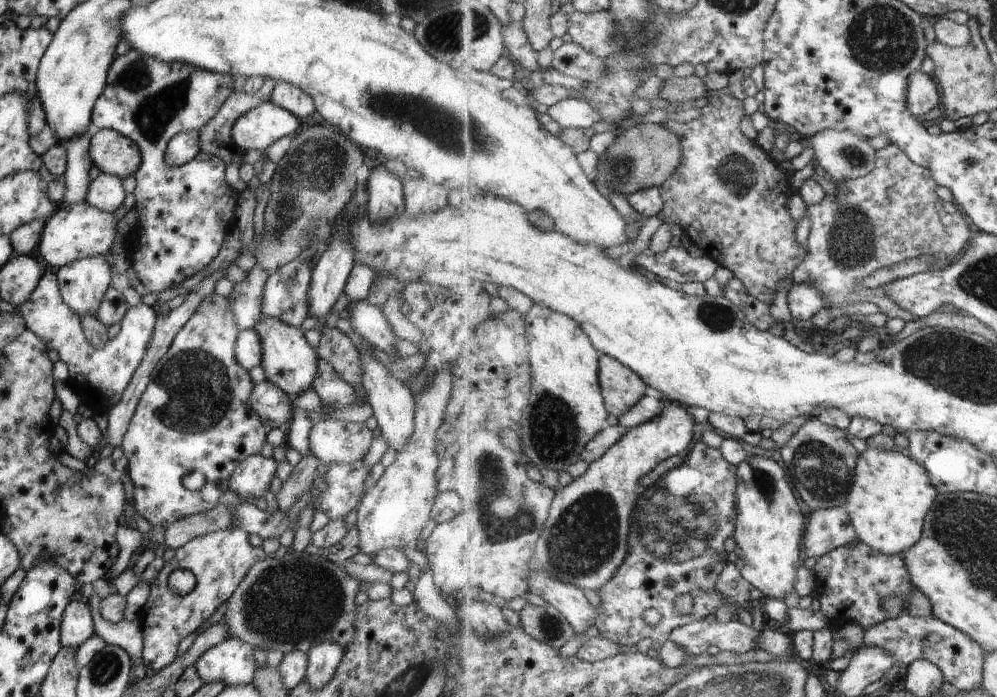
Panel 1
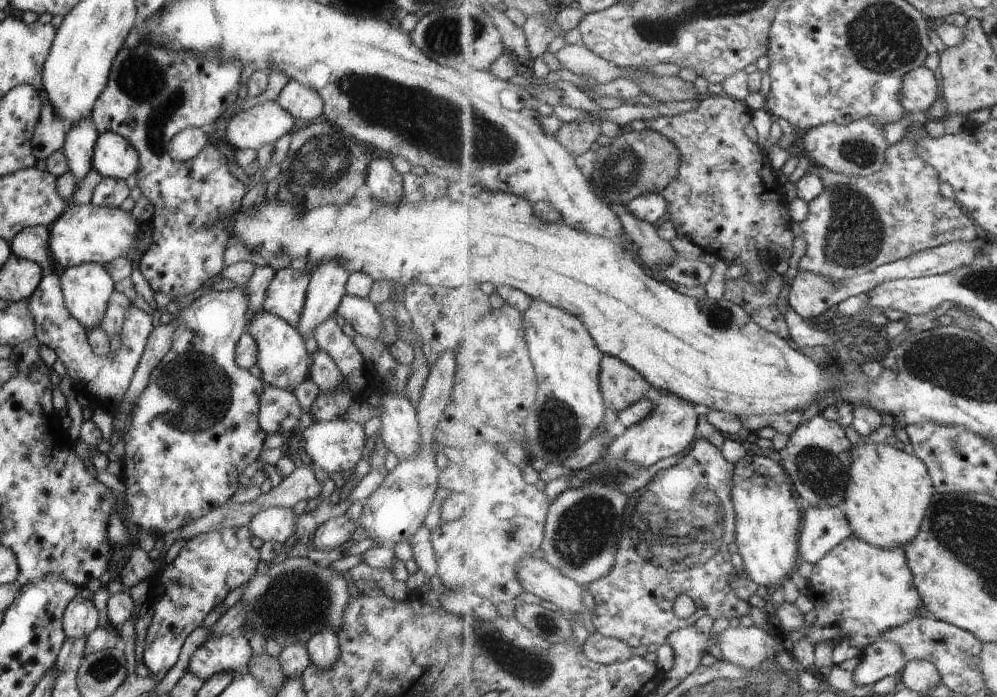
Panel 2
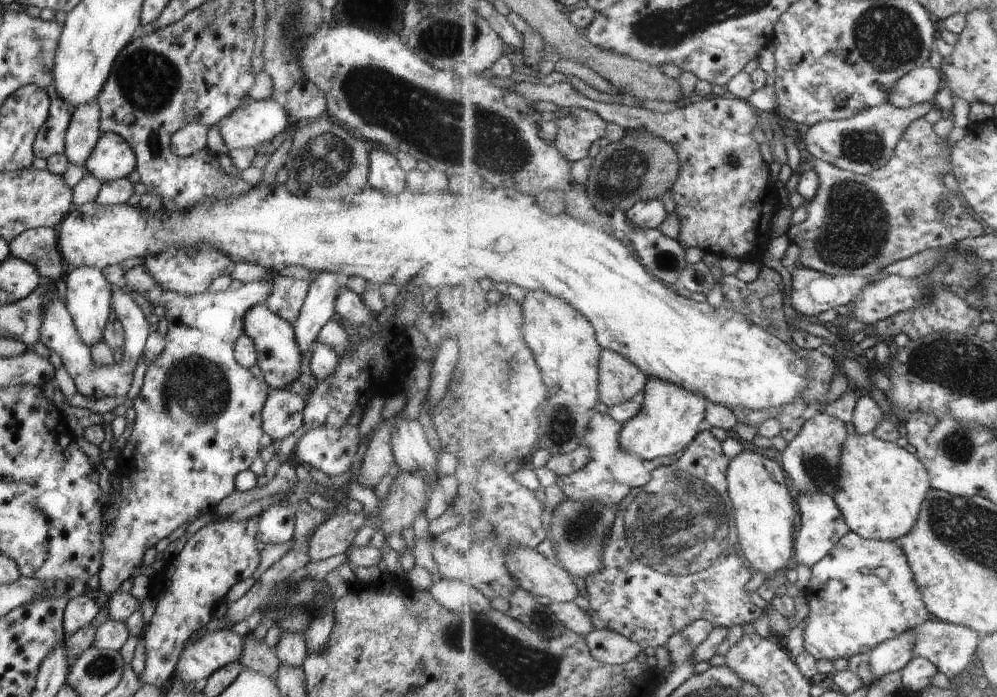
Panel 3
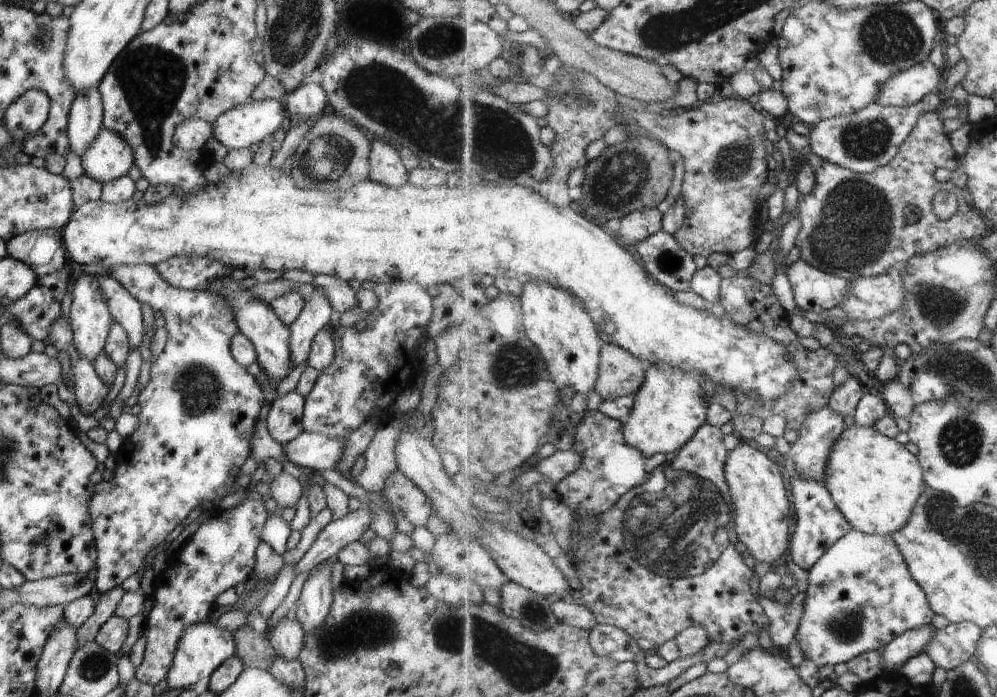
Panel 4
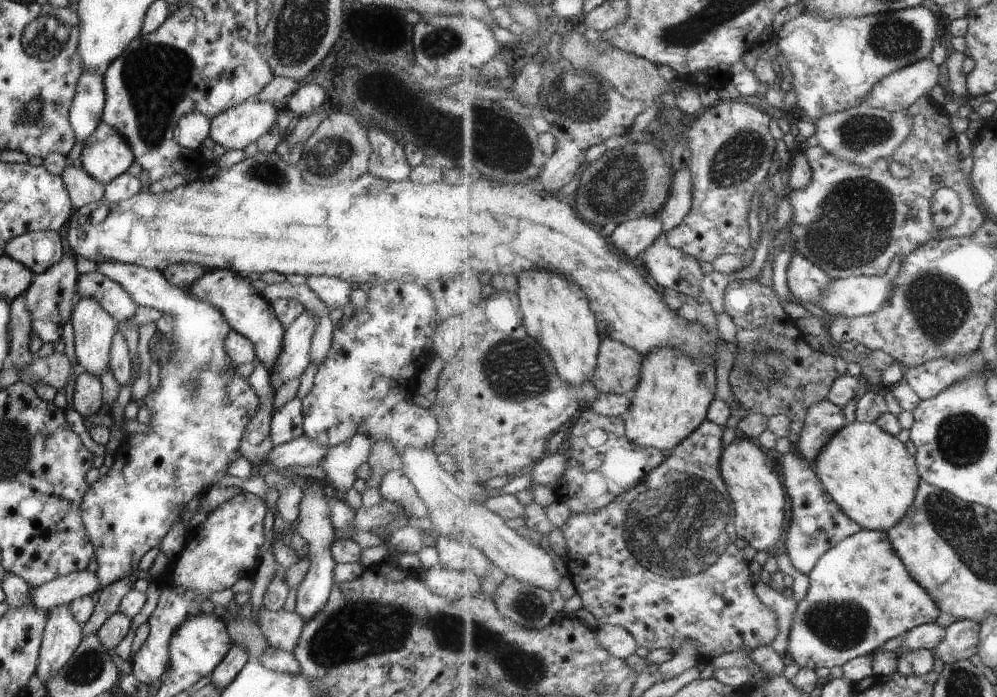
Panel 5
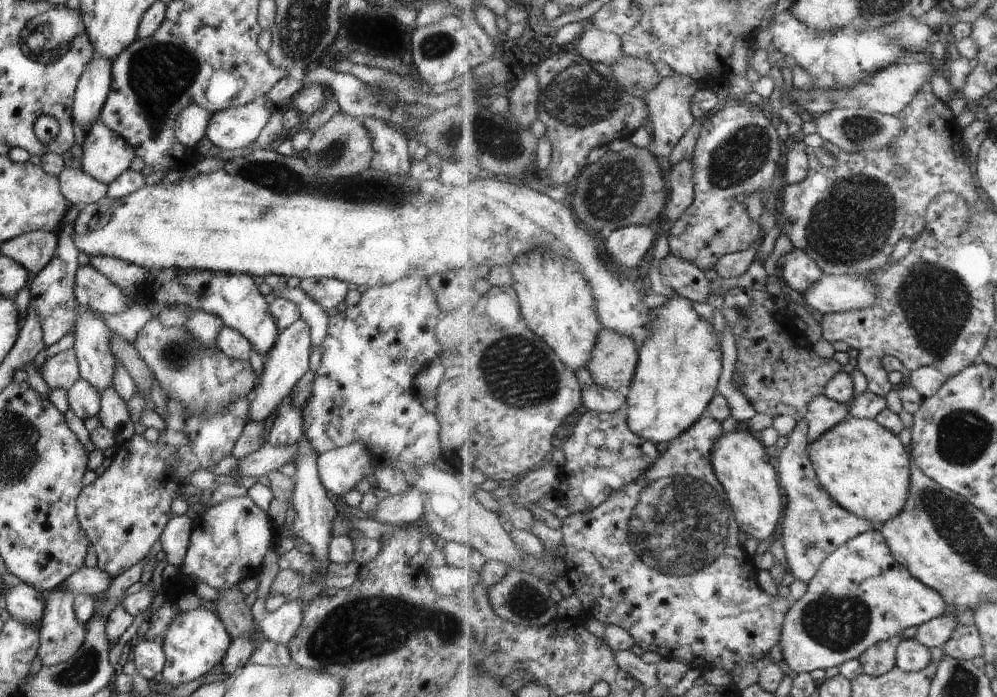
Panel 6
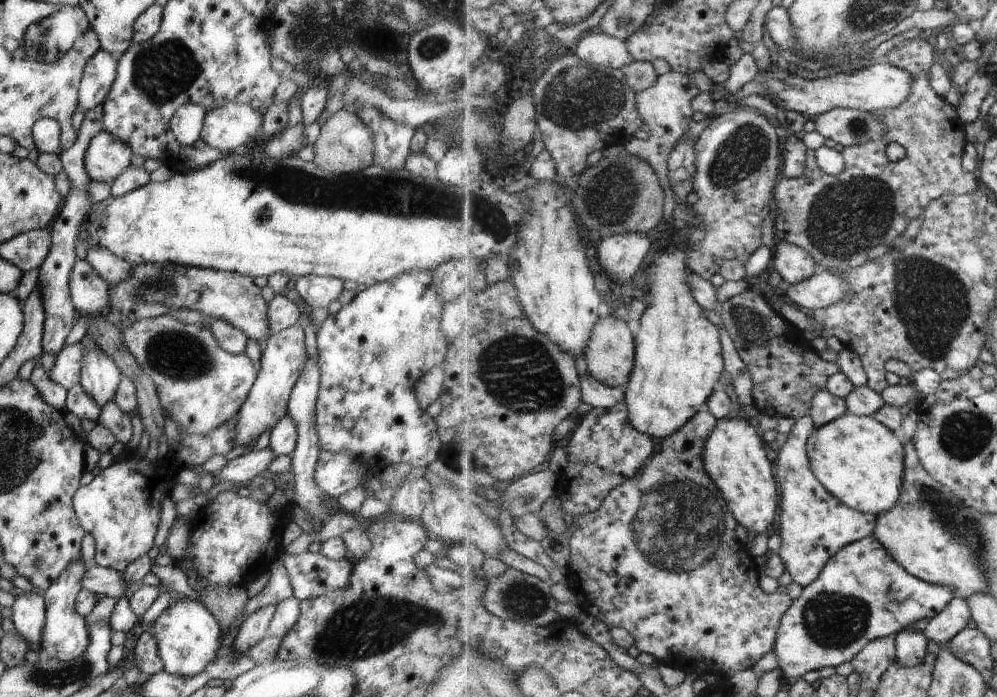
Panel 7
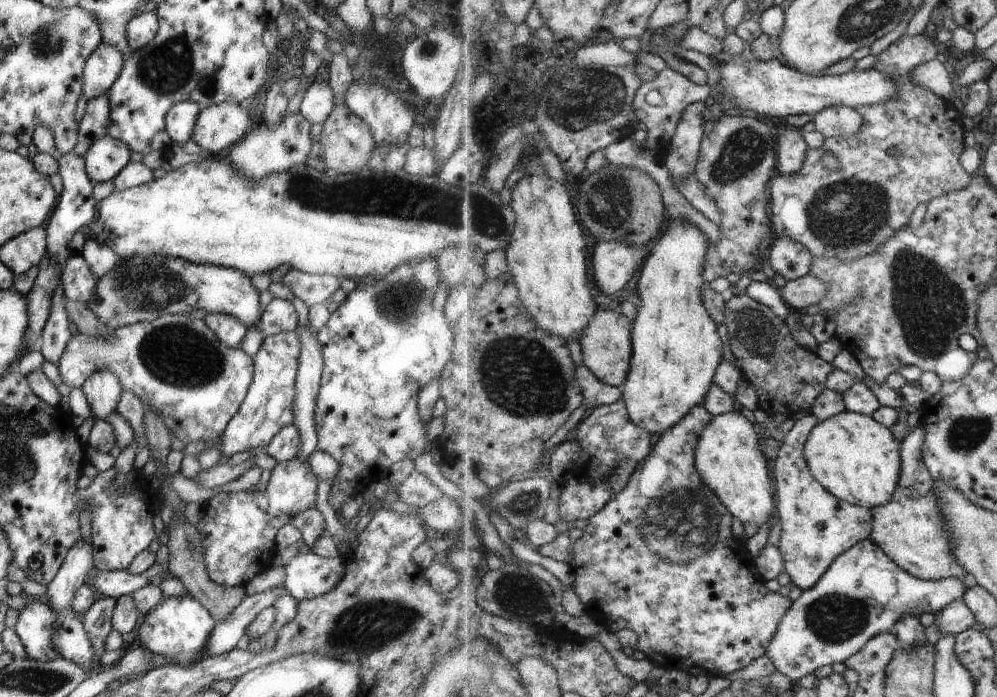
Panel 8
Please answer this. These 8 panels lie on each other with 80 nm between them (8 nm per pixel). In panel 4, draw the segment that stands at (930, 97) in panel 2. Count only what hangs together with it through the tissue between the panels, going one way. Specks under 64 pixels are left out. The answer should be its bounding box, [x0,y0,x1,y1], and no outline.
[876,61,941,107]

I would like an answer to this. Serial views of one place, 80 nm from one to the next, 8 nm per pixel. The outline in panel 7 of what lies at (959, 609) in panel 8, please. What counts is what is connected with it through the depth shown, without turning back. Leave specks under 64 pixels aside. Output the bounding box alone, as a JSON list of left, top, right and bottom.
[923,597,972,645]

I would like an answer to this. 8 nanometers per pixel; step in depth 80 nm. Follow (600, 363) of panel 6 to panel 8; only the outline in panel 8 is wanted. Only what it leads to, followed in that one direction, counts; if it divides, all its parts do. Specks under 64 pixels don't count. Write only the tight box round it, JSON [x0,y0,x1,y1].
[579,307,633,387]

